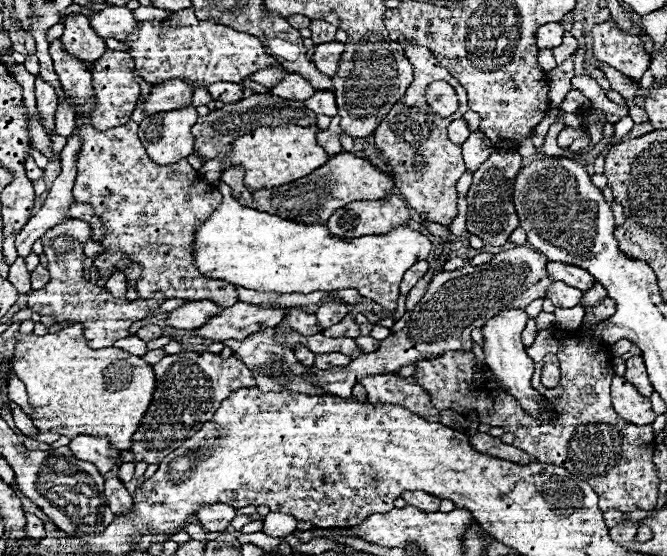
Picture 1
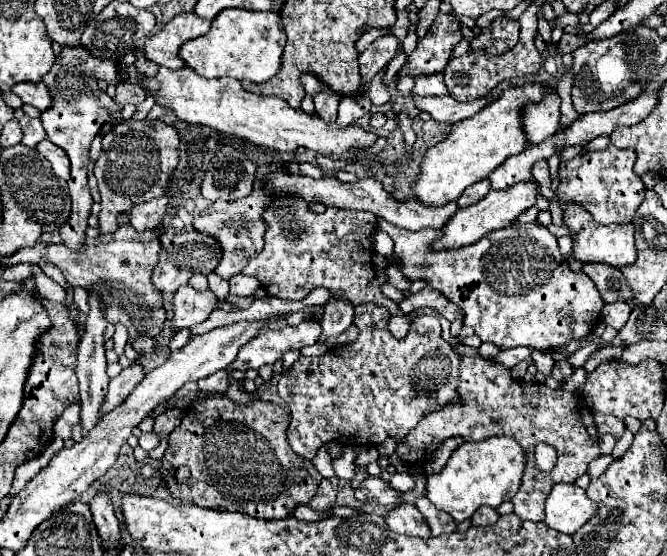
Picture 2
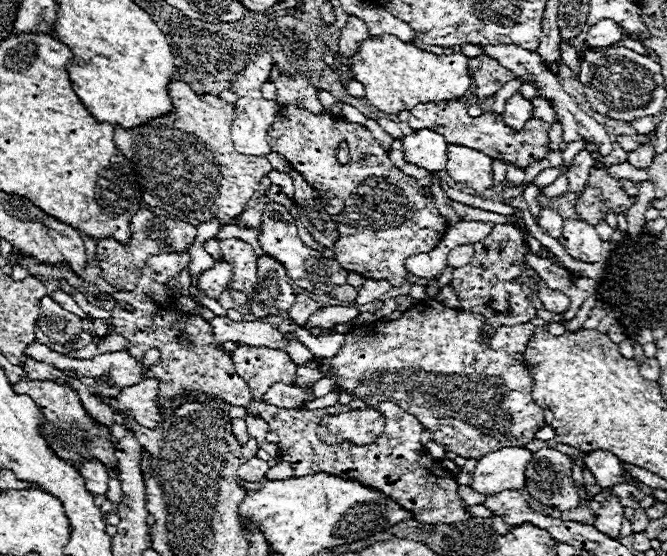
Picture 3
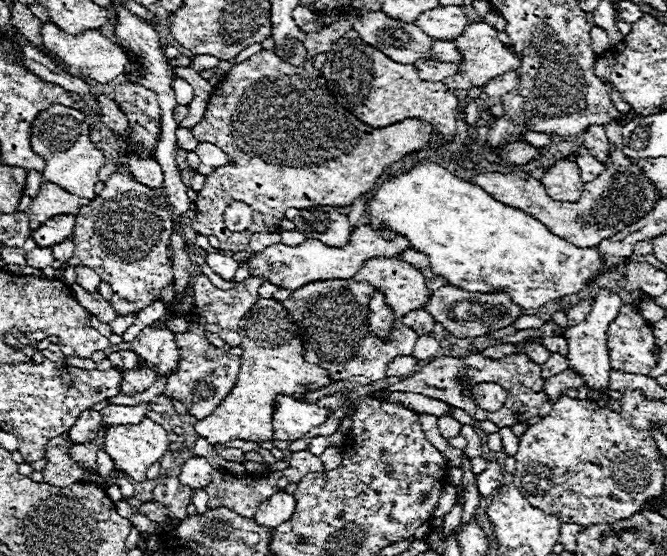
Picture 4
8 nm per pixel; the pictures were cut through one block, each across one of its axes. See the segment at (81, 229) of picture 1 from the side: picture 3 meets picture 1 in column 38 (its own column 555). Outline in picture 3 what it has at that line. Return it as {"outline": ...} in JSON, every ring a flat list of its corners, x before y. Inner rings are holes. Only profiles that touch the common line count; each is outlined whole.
{"outline":[[542,278,536,280,536,294,538,294,538,298,542,300,542,304,544,304,544,308,546,308,548,312,562,314,562,312,566,312,568,306,570,306,570,298,568,298,564,292,560,292,560,290,548,288,548,284,546,284]]}

